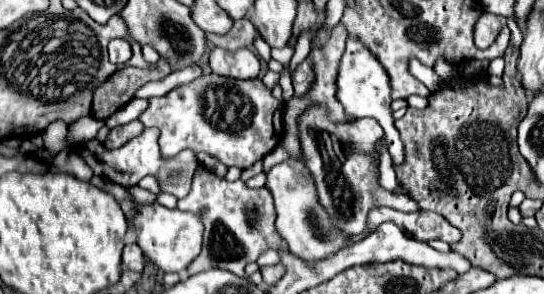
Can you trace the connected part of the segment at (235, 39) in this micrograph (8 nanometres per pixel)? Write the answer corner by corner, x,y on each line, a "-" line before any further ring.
241,19
235,21
231,31
227,35
213,35
213,33
205,33
207,41
211,41
215,47
223,47
227,51
235,51
239,47
253,47
253,37
255,37
255,29
251,25
251,21

